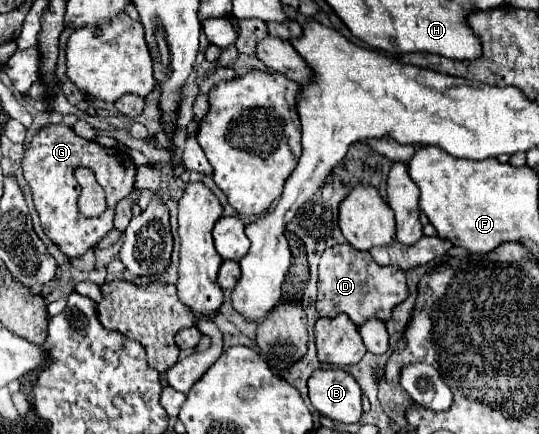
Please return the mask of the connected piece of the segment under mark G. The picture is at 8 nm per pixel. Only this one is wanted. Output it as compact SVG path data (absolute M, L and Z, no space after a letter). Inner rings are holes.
M67 125L43 127L33 137L29 149L25 149L21 165L23 165L25 179L33 191L33 201L43 231L67 257L79 257L85 251L89 251L93 245L97 245L113 229L115 205L135 189L135 163L125 149L117 149L117 147L109 149L95 141L81 139ZM77 167L89 167L95 173L97 183L105 189L107 193L105 213L97 217L85 217L79 211L77 201L81 195L81 185L73 177L73 171Z

